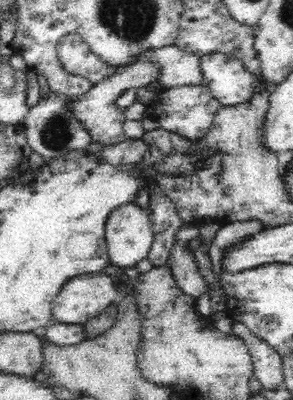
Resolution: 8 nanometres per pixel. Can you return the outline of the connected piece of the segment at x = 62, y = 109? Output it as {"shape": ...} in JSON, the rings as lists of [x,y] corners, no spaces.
{"shape":[[[51,90],[46,96],[40,97],[32,108],[29,108],[23,122],[26,127],[26,135],[28,135],[28,143],[32,145],[34,152],[40,154],[44,160],[60,156],[67,150],[85,149],[93,142],[86,125],[82,124],[82,121],[72,113],[75,98]]]}

